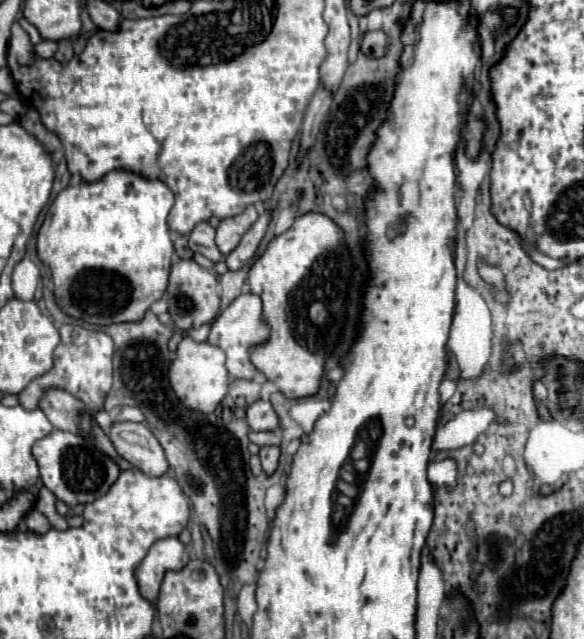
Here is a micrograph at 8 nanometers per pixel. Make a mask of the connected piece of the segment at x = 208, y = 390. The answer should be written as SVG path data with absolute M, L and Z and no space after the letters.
M184 336L182 342L178 344L176 360L170 364L168 378L176 396L182 400L184 406L198 412L206 412L206 414L214 412L216 406L222 402L230 382L226 366L224 366L224 352L214 344L196 342L190 336Z

